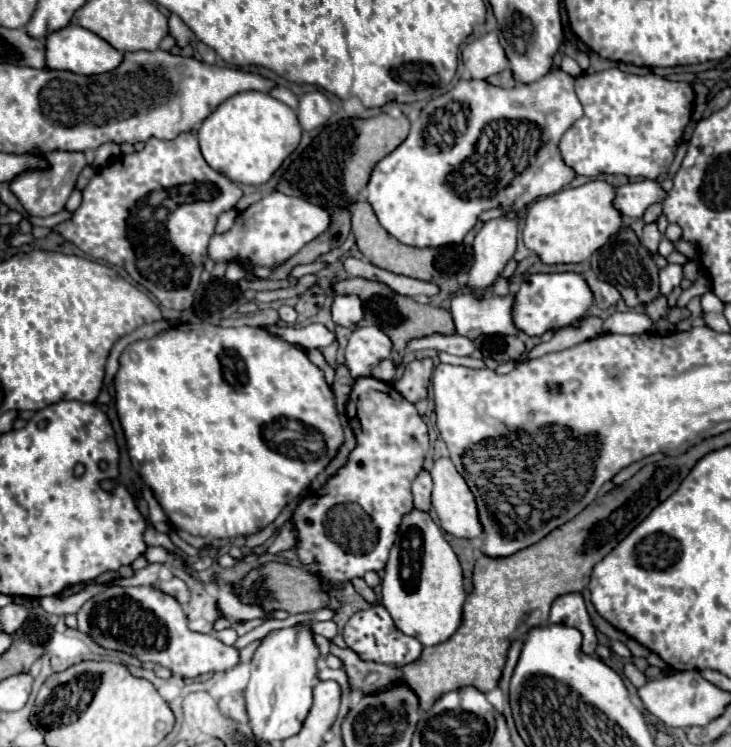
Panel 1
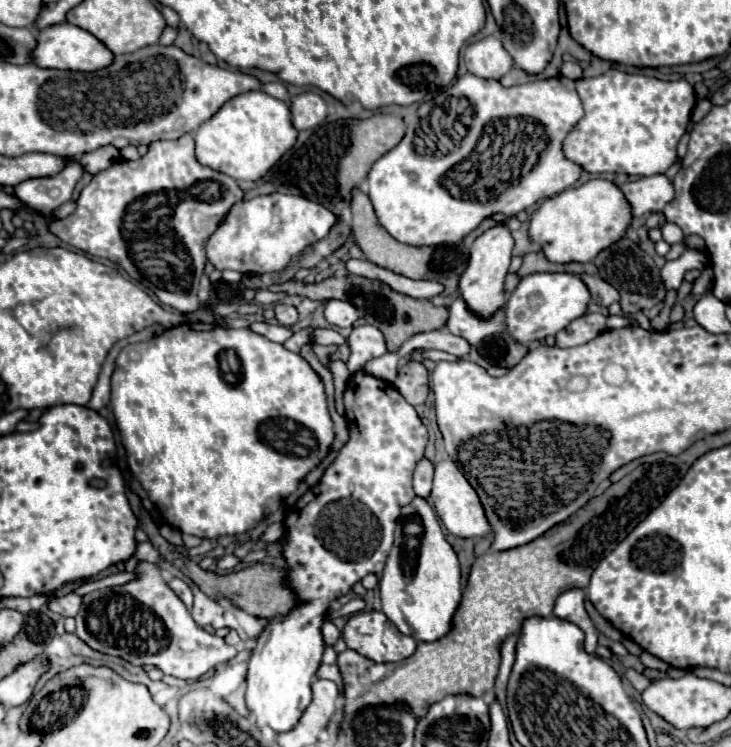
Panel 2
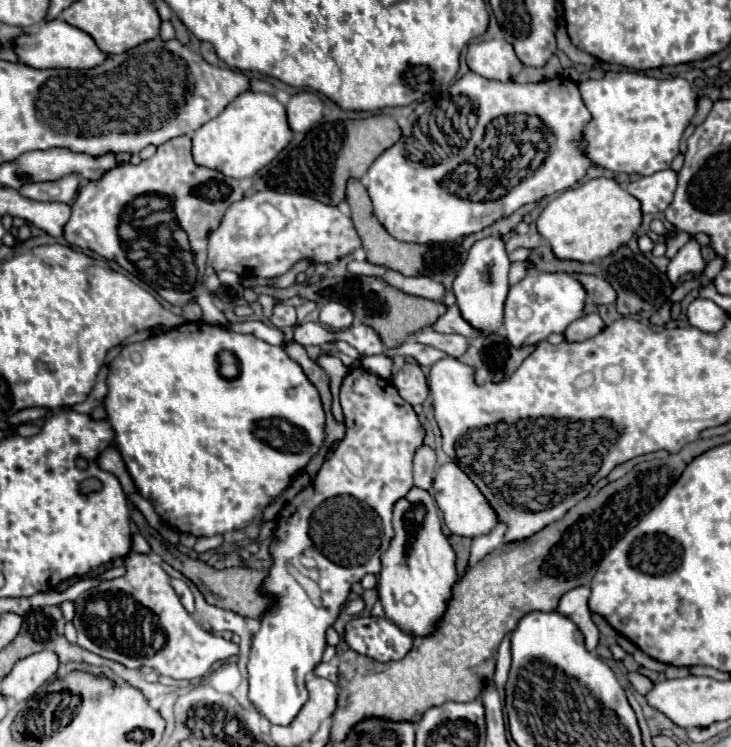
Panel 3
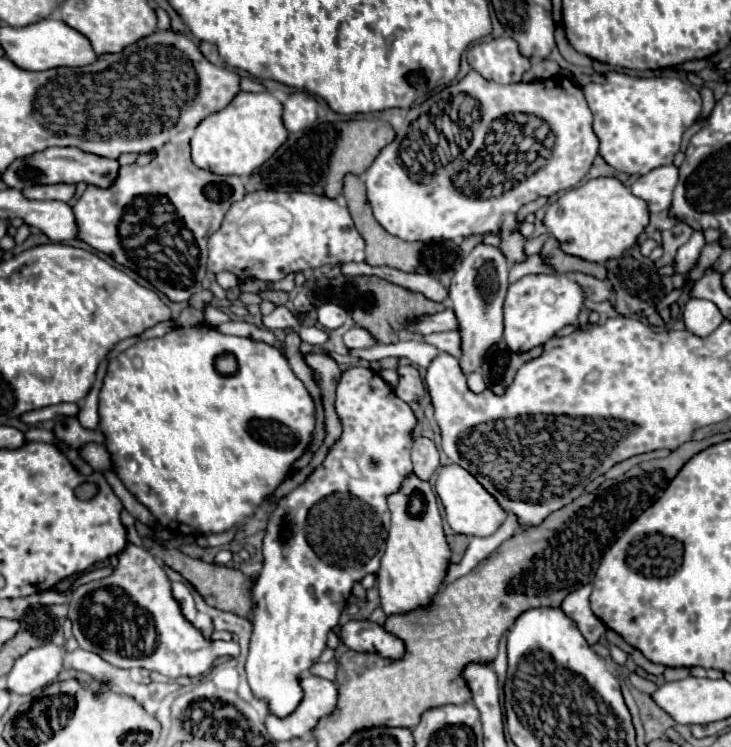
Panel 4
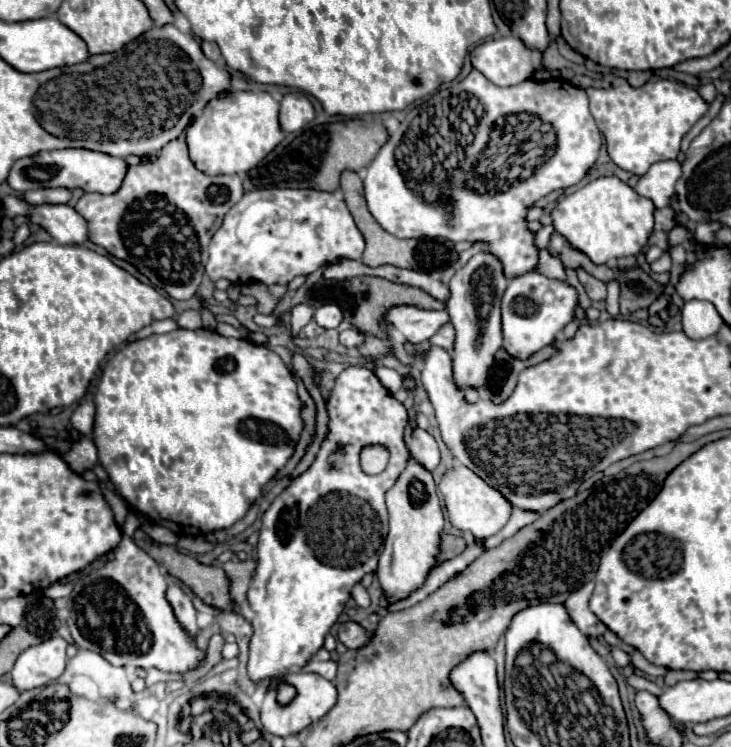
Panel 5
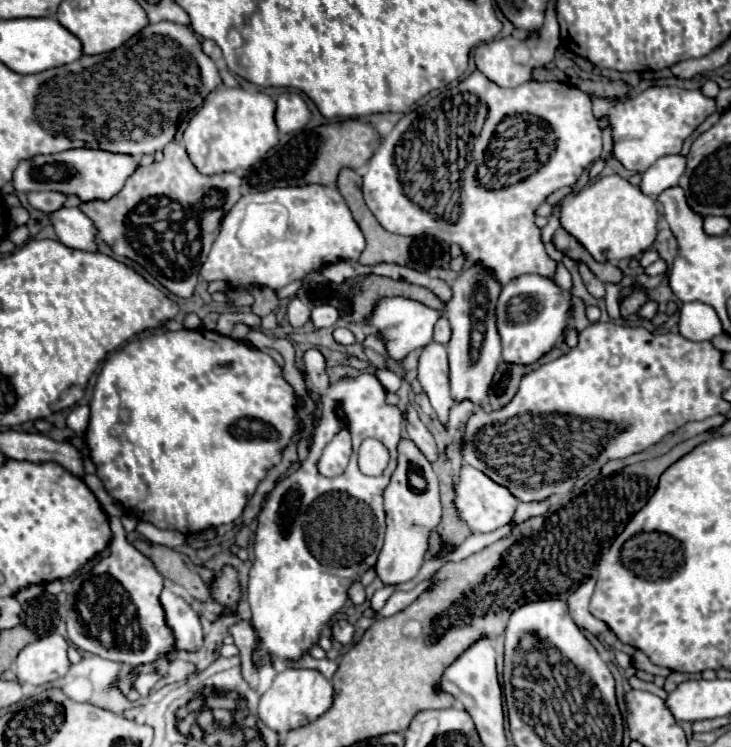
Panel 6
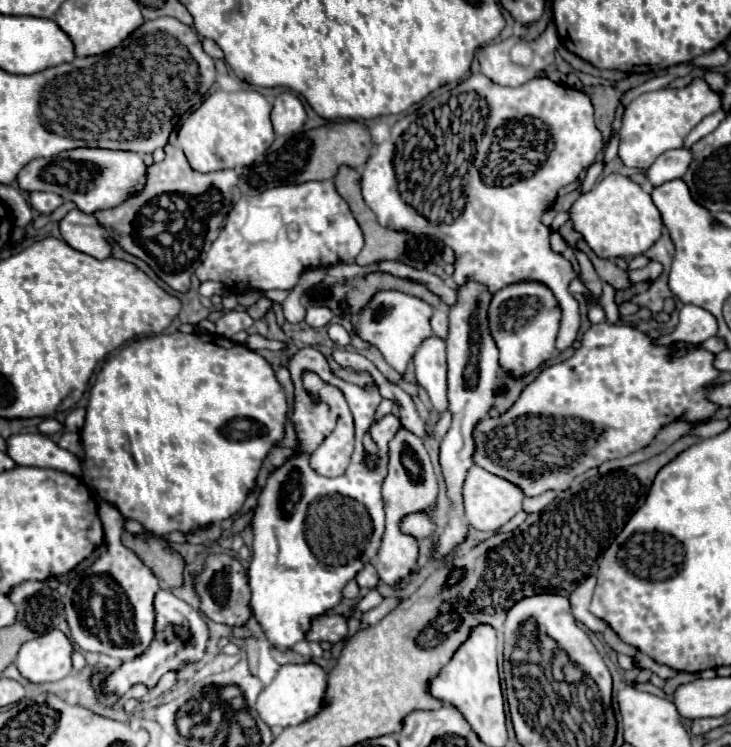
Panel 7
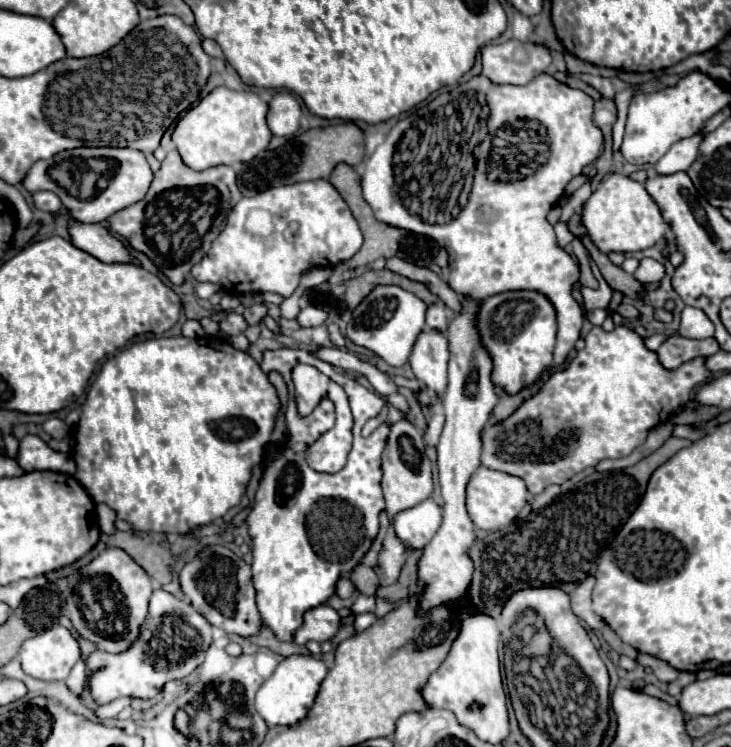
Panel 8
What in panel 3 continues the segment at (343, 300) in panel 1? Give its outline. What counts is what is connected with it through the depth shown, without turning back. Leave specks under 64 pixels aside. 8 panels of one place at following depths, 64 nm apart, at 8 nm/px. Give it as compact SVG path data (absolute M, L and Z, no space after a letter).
M328 302L320 308L320 324L332 330L344 330L352 324L352 320L354 320L354 314L340 302Z

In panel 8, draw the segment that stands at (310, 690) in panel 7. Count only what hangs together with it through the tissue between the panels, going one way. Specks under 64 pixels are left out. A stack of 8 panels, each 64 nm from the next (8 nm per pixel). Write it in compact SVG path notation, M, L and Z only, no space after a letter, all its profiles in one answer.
M312 654L286 656L278 664L278 668L272 672L272 676L266 678L264 684L258 688L256 700L254 700L256 712L266 720L268 726L296 724L298 720L302 720L308 714L310 706L314 704L318 686L326 674L328 674L328 668L322 662L322 658L318 658L318 656L312 656Z

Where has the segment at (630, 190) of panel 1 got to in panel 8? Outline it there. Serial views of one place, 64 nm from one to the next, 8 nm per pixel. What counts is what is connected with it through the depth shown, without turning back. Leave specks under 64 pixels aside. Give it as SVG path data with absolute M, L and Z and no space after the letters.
M696 132L690 138L684 138L680 142L676 142L654 166L654 170L658 174L674 174L680 170L688 170L690 164L696 160L698 156L698 148L700 148L700 140L704 140L706 134Z

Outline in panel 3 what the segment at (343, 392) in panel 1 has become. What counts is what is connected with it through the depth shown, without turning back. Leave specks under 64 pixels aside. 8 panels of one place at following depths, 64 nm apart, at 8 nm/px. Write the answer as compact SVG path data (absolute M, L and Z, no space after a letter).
M320 354L316 358L316 364L328 374L330 378L330 392L332 392L332 416L336 422L342 422L342 410L340 410L340 404L338 404L338 390L340 390L340 384L342 384L342 378L346 376L348 368L340 362L340 358L336 356L330 356L330 354Z

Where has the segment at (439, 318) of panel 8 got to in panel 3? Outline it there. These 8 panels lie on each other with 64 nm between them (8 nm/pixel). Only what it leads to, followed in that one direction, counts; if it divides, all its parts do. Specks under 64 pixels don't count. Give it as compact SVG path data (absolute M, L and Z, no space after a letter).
M430 328L420 332L420 334L410 336L410 340L434 346L434 348L438 348L438 350L446 352L448 356L454 356L454 358L460 358L468 350L468 338L464 338L460 334L440 334L440 332L434 332Z

